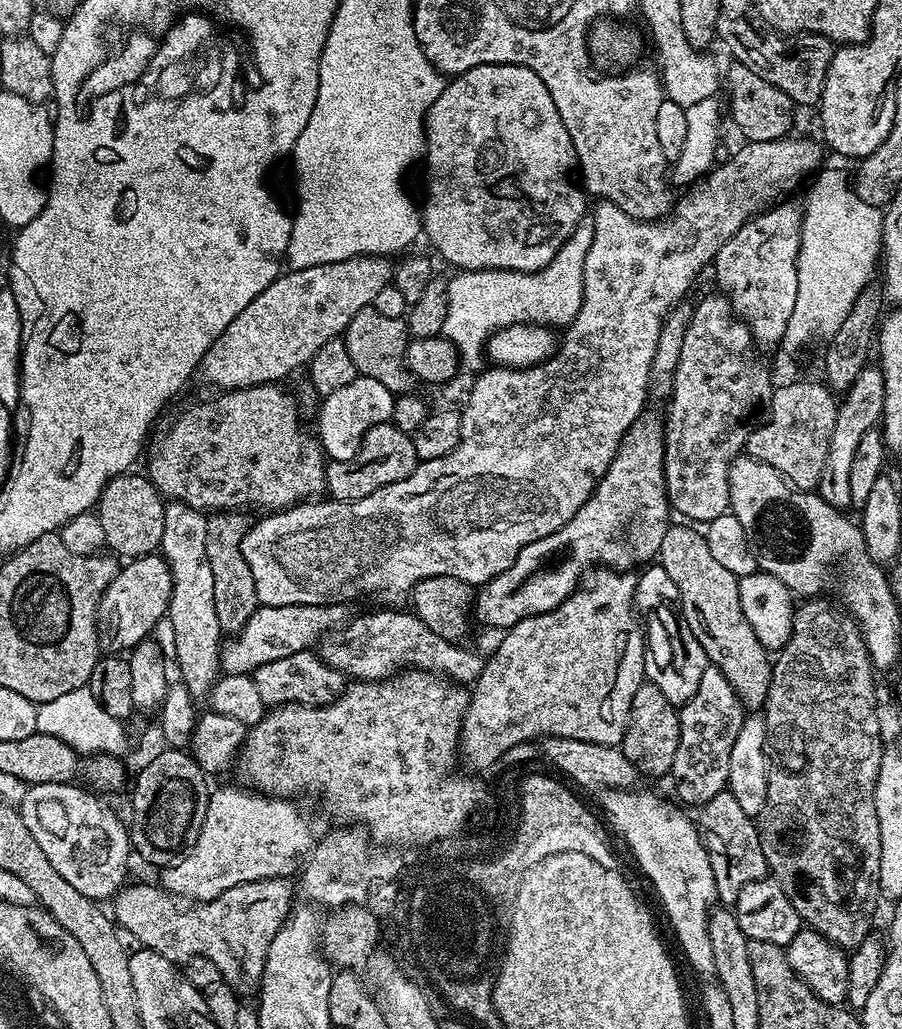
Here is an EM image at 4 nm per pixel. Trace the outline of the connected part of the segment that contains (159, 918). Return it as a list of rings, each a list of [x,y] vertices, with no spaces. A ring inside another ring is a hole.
[[[275,876],[258,882],[242,882],[242,886],[230,886],[226,894],[218,894],[218,898],[210,902],[193,903],[191,906],[181,906],[163,888],[152,884],[130,884],[121,888],[111,901],[112,908],[110,907],[115,923],[130,930],[130,934],[138,938],[142,948],[154,950],[173,962],[183,962],[195,956],[210,958],[210,962],[218,966],[223,983],[229,988],[235,988],[240,994],[245,994],[244,992],[250,991],[252,987],[253,991],[263,981],[264,964],[268,960],[270,944],[294,911],[294,884],[291,879]]]

